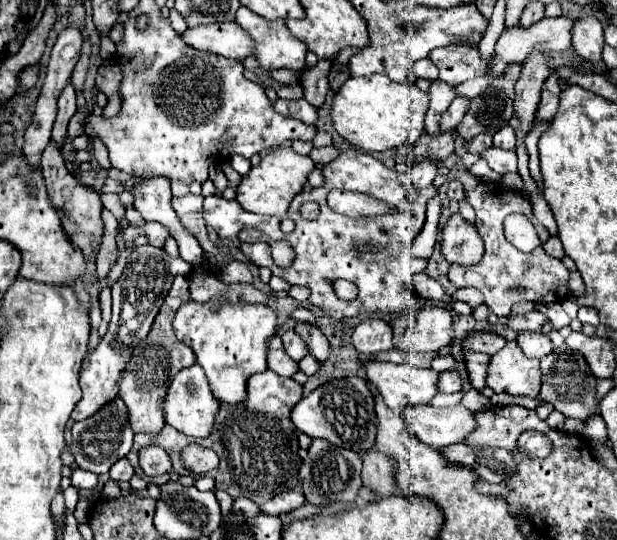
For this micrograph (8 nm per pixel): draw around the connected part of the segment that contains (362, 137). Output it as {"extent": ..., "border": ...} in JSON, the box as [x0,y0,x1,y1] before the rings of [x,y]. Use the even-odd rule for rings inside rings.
{"extent":[331,74,427,152],"border":[[[383,74],[349,78],[333,98],[331,120],[341,138],[359,150],[383,152],[405,142],[415,142],[423,134],[423,118],[427,112],[427,96],[411,84],[395,84]]]}

